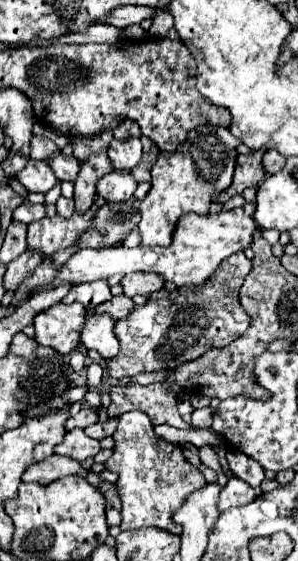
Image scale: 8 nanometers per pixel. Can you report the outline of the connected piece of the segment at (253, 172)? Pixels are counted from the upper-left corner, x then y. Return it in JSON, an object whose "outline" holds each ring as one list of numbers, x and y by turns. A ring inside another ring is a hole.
{"outline":[[259,149,259,151,251,151,247,155,239,155,237,157,237,167,235,167,235,175,233,175,233,183,229,185,227,191,223,191,217,201,219,203,227,203,231,197,235,195,241,195,247,187,253,187,257,185,265,171,261,167,261,157,263,157,265,149]]}

